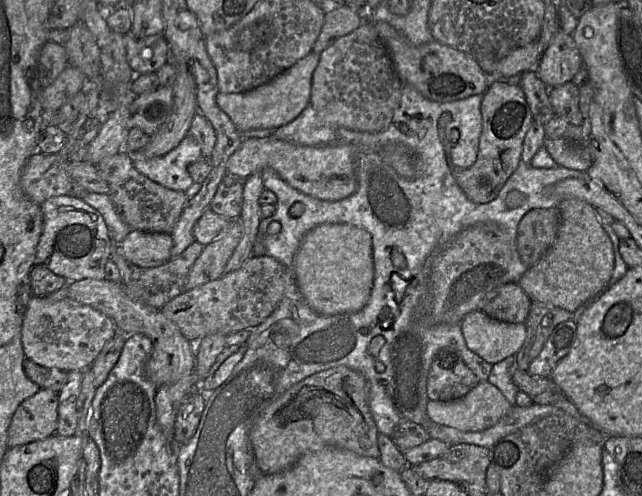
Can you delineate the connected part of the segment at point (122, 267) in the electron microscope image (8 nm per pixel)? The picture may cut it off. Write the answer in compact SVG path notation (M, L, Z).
M112 240L111 259L119 268L122 283L127 289L128 295L132 299L156 309L161 309L166 303L184 291L189 271L204 248L204 245L194 241L179 256L171 258L163 265L152 268L143 268L132 264L124 256L119 254L117 245L118 244Z

